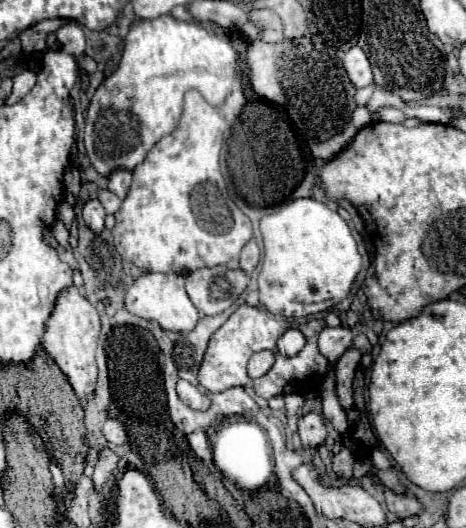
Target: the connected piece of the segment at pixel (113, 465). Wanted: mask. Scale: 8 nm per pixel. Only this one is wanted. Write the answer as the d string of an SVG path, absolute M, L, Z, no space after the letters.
M103 449L99 453L99 459L95 463L95 473L93 473L93 485L97 493L103 493L103 487L117 477L119 473L119 455L115 455L111 449Z

